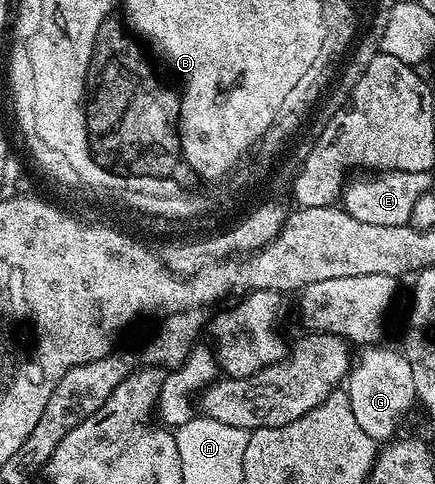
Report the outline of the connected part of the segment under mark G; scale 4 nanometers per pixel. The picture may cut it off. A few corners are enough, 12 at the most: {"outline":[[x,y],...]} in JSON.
{"outline":[[364,348],[345,385],[361,431],[388,442],[417,401],[406,354]]}

